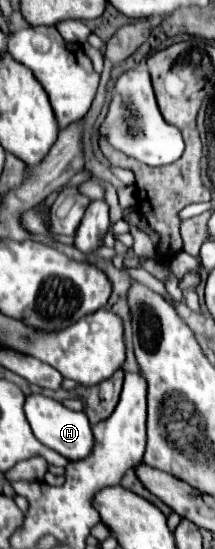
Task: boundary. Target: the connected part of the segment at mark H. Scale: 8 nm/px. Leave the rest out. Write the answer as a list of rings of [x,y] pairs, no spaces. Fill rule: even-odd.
[[[32,394],[32,396],[26,398],[24,412],[26,412],[26,418],[28,418],[30,426],[32,426],[34,436],[46,448],[56,450],[58,454],[62,454],[68,460],[84,460],[92,452],[94,432],[92,432],[92,426],[88,422],[88,418],[84,416],[84,412],[68,410],[60,402],[56,402],[52,398],[46,398],[46,396],[40,396],[40,394]]]

